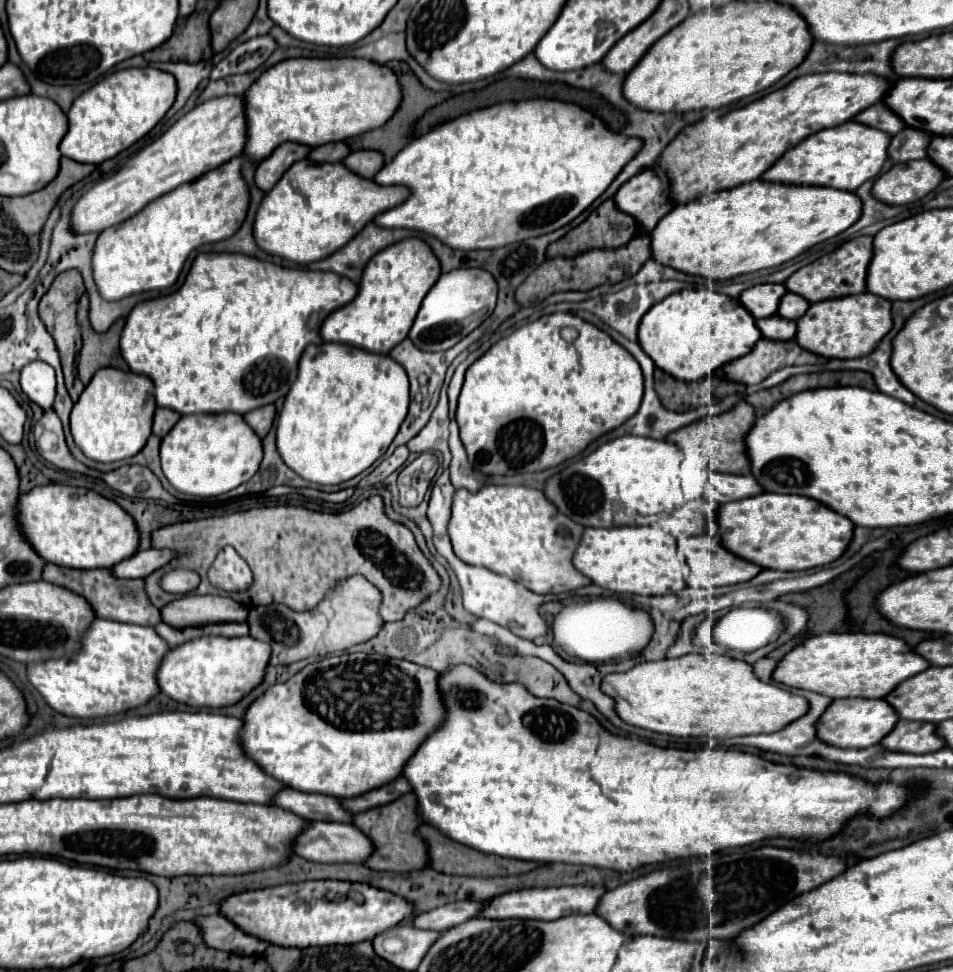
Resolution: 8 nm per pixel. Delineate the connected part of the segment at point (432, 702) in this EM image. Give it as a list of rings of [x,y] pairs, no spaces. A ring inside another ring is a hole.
[[[374,653],[326,657],[306,665],[286,683],[270,687],[248,707],[242,745],[268,775],[280,779],[288,787],[304,793],[350,799],[350,795],[382,787],[382,783],[390,783],[390,779],[402,775],[402,763],[414,755],[414,747],[442,723],[446,707],[442,707],[442,697],[438,695],[438,675],[440,673],[430,667]]]

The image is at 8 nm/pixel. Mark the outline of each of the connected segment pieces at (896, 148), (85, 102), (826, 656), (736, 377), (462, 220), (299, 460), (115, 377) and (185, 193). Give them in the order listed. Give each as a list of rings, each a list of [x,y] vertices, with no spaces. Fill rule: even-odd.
[[[906,127],[890,141],[890,161],[908,163],[908,161],[924,159],[928,143],[930,143],[930,133]]]
[[[154,67],[122,69],[94,87],[84,91],[68,111],[68,133],[60,143],[64,157],[80,163],[102,163],[116,157],[146,133],[166,115],[176,99],[176,79]]]
[[[822,633],[794,647],[776,667],[774,679],[786,687],[822,693],[830,699],[868,697],[882,699],[908,677],[926,671],[930,663],[914,655],[902,639],[884,633]]]
[[[758,339],[758,343],[748,355],[736,359],[734,363],[724,365],[724,373],[730,381],[742,385],[756,385],[782,367],[814,365],[814,363],[824,363],[824,357],[804,351],[802,347],[796,345],[794,339],[790,341]]]
[[[558,99],[498,103],[452,119],[408,143],[374,177],[380,185],[406,185],[410,197],[374,221],[380,227],[404,227],[430,233],[452,249],[494,249],[568,225],[588,209],[614,181],[614,175],[640,151],[642,139],[626,139],[592,111]]]
[[[342,343],[310,345],[302,353],[298,377],[278,417],[278,451],[284,463],[306,481],[344,483],[386,453],[408,413],[408,403],[408,375],[390,355],[376,355]]]
[[[102,367],[94,373],[88,387],[82,391],[70,415],[70,429],[76,445],[94,461],[120,461],[134,457],[152,433],[154,417],[154,383],[146,375]]]
[[[234,157],[230,163],[200,175],[194,183],[184,183],[154,199],[138,215],[100,233],[92,259],[100,295],[106,301],[118,301],[134,293],[170,287],[176,283],[192,249],[228,239],[240,229],[248,205],[250,191],[242,177],[242,157]]]

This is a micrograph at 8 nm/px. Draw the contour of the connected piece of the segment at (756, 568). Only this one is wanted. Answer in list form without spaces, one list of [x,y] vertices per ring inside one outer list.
[[[696,535],[696,537],[678,537],[678,555],[684,559],[688,575],[686,583],[688,587],[724,587],[724,585],[738,585],[744,581],[750,581],[756,577],[762,567],[756,563],[750,563],[746,559],[740,559],[738,555],[730,553],[722,547],[720,537],[712,535]]]

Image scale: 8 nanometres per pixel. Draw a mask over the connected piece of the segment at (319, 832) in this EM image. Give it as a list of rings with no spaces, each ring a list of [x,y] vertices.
[[[314,821],[296,841],[294,841],[294,853],[298,857],[304,857],[308,861],[316,863],[364,863],[370,857],[370,851],[374,851],[374,843],[366,839],[358,831],[358,827],[350,823],[330,823],[330,821]]]

